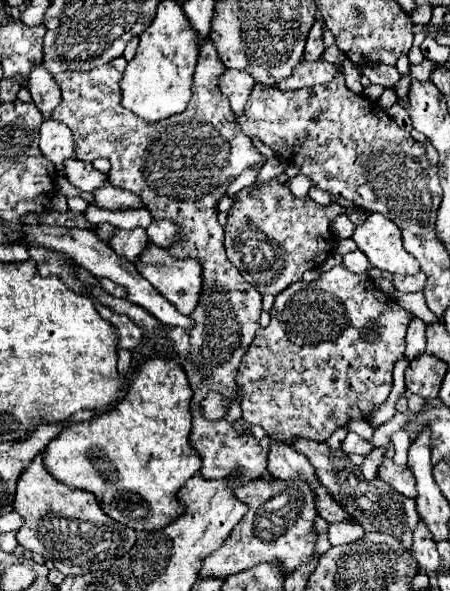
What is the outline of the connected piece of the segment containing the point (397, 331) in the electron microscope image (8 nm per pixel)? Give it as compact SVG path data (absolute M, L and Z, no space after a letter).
M334 266L332 270L324 272L314 282L290 284L284 292L280 292L280 296L276 296L270 314L272 314L270 324L266 328L260 328L260 332L256 332L256 340L252 340L248 352L244 354L244 360L240 362L240 370L238 370L238 378L236 378L236 382L240 386L240 392L242 392L242 402L240 404L242 404L244 420L250 422L250 424L262 426L268 436L278 438L278 440L290 440L290 438L300 436L300 438L310 438L310 440L316 440L316 442L324 442L338 428L348 428L348 422L352 422L352 420L370 420L370 414L374 412L374 408L382 406L386 402L390 390L392 390L392 366L398 358L404 356L406 326L408 326L412 314L402 310L392 300L392 296L378 290L376 284L370 278L366 278L364 274L350 272L346 266Z

